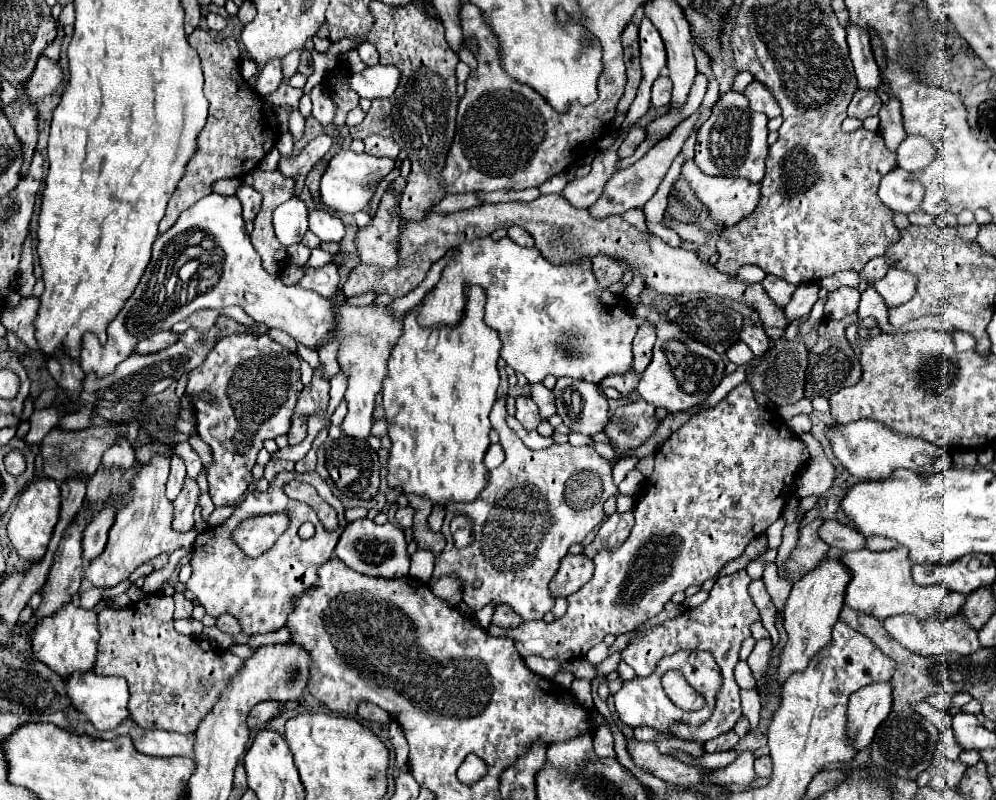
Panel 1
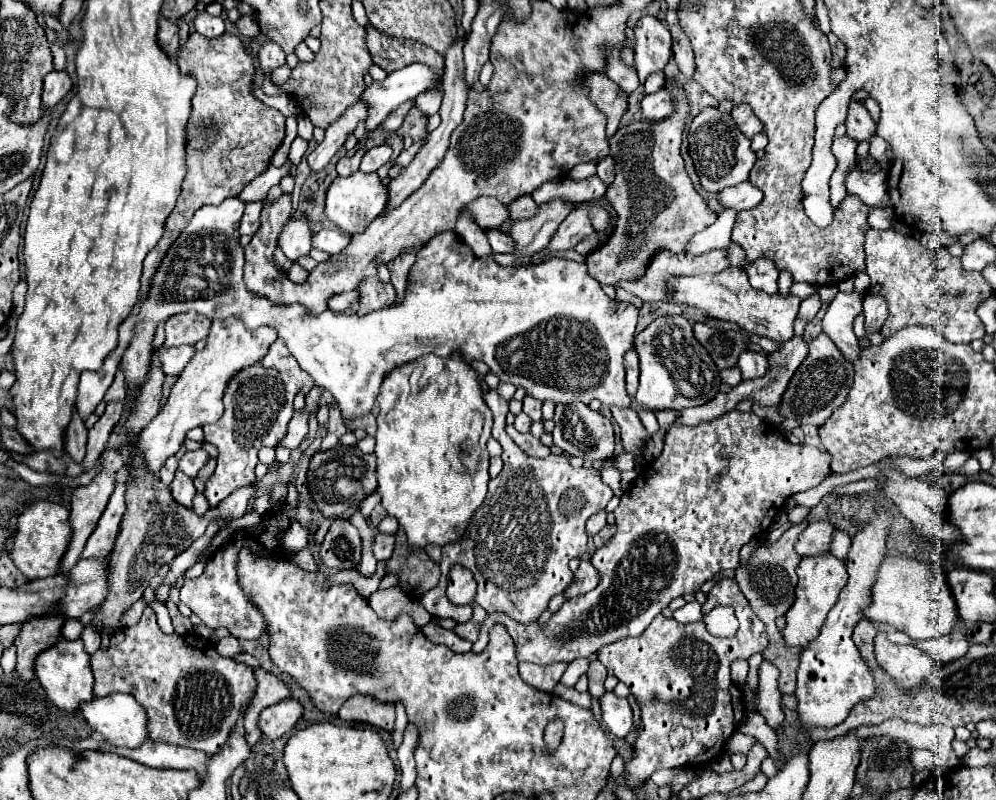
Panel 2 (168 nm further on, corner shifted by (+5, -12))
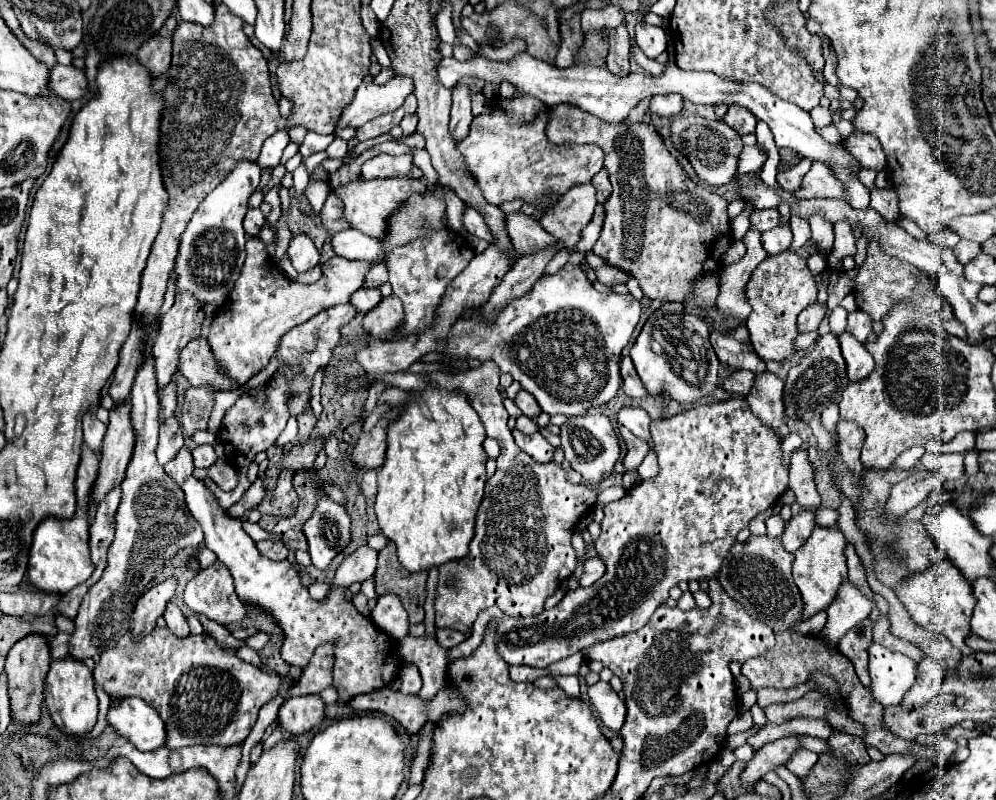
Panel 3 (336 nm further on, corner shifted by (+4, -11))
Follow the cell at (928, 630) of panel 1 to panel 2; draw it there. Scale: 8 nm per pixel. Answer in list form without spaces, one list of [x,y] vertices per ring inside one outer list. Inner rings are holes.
[[[883,631],[875,637],[875,657],[903,689],[917,689],[919,683],[923,683],[923,679],[937,667],[927,653],[913,645],[893,643]]]

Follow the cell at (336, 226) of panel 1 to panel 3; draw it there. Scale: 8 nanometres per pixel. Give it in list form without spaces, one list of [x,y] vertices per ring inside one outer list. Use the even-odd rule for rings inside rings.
[[[344,230],[332,238],[334,252],[348,260],[364,260],[364,262],[384,262],[384,246],[380,240],[360,234],[358,230]]]

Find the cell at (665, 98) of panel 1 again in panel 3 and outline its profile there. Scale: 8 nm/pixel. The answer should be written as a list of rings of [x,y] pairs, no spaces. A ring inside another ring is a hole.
[[[660,94],[660,96],[652,96],[650,98],[650,112],[658,114],[658,116],[678,116],[682,112],[682,102],[684,98],[680,94]]]

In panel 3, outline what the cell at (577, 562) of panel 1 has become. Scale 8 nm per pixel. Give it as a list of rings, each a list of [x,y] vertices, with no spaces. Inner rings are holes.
[[[598,556],[588,558],[584,562],[584,574],[580,578],[580,586],[584,586],[584,588],[592,586],[600,576],[604,576],[604,572],[606,572],[606,566],[604,566],[604,562]]]

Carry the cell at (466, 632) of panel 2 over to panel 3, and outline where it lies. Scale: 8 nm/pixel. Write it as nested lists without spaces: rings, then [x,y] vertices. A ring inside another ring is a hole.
[[[438,628],[436,630],[436,640],[446,648],[460,644],[464,638],[466,638],[466,634],[460,634],[458,630],[450,630],[450,628]]]

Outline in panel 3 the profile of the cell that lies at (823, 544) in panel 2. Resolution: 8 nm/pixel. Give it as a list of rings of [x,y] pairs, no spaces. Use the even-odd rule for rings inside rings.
[[[812,510],[796,512],[788,520],[786,530],[782,534],[782,546],[784,546],[784,550],[788,550],[788,552],[798,550],[808,540],[808,536],[812,534],[814,528],[816,528],[816,522],[814,522],[814,512]]]

